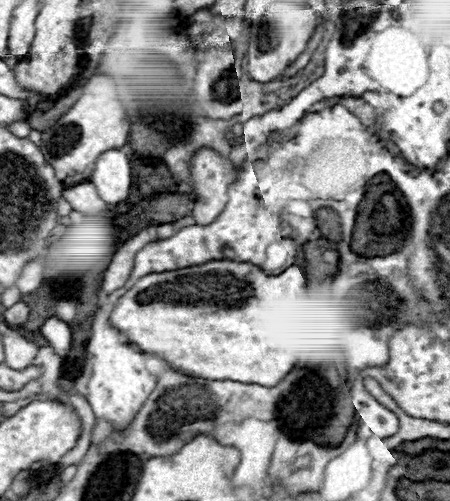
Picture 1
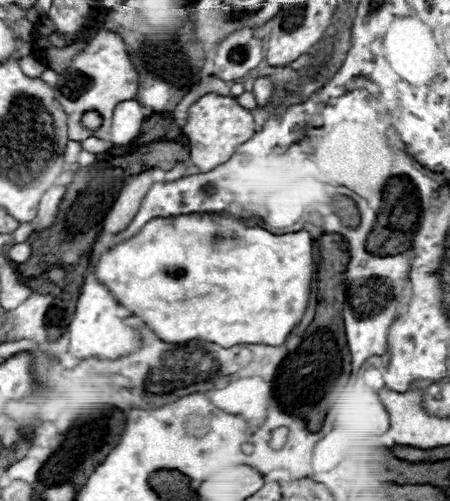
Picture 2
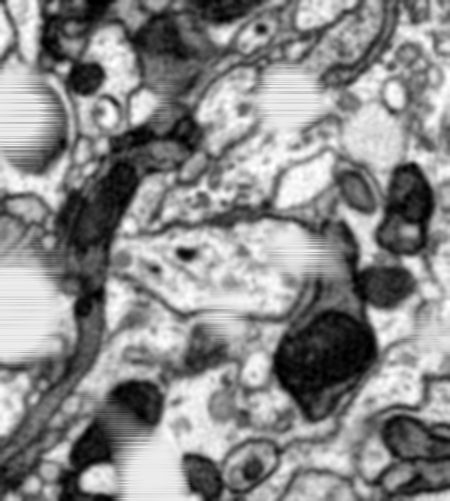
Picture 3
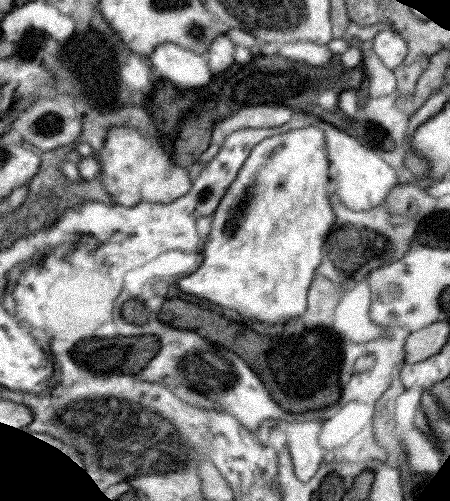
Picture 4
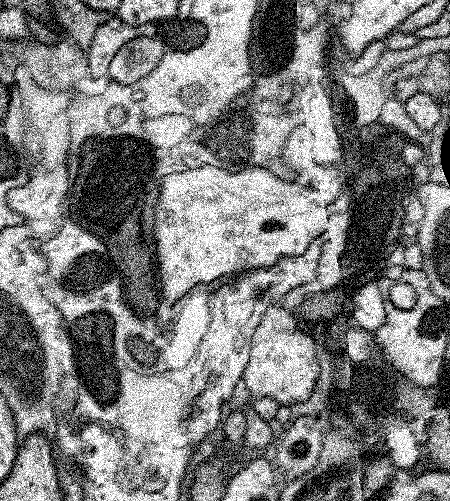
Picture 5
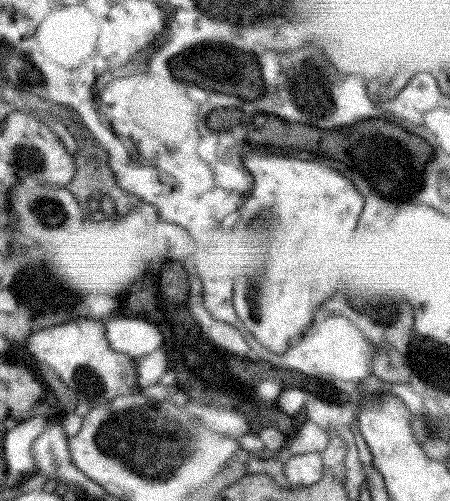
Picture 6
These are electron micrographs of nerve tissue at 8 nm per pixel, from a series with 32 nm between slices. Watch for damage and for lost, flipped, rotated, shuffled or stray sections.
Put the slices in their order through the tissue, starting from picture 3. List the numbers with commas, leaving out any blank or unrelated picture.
3, 5, 2, 4, 6, 1

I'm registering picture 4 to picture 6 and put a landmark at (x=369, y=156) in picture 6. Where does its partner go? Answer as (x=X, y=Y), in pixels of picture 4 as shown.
(x=289, y=365)

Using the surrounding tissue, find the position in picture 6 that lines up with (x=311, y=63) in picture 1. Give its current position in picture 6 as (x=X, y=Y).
(x=62, y=120)

